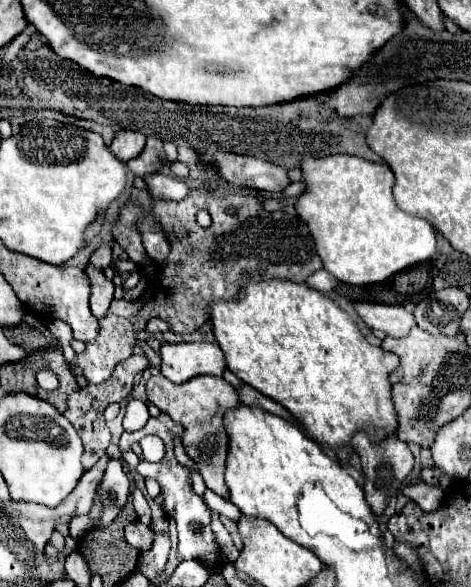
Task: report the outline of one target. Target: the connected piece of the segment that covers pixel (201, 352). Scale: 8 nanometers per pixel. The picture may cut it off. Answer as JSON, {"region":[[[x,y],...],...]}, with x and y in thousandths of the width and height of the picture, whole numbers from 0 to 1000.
{"region":[[[350,584],[338,601],[342,635],[367,652],[393,652],[418,639],[469,642],[482,629],[461,584]]]}

